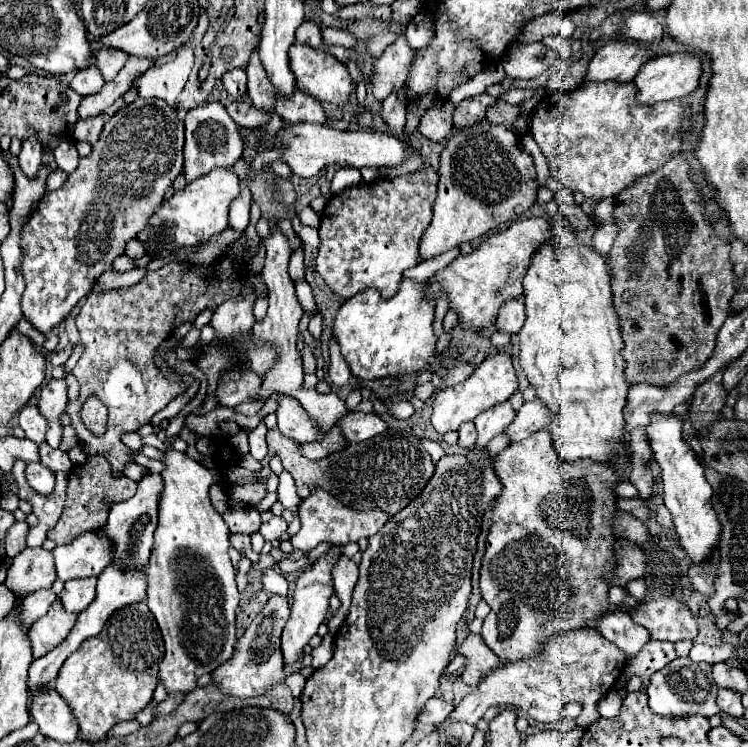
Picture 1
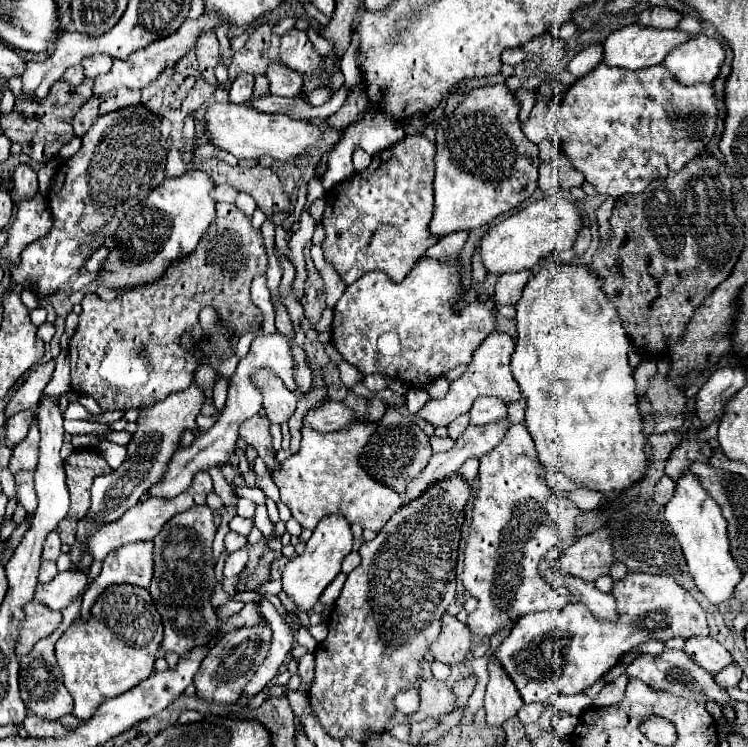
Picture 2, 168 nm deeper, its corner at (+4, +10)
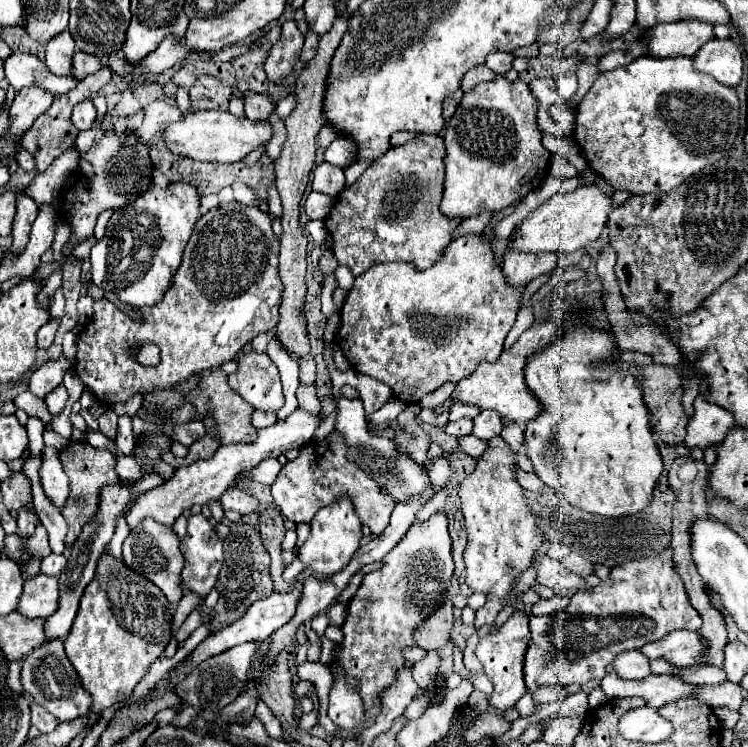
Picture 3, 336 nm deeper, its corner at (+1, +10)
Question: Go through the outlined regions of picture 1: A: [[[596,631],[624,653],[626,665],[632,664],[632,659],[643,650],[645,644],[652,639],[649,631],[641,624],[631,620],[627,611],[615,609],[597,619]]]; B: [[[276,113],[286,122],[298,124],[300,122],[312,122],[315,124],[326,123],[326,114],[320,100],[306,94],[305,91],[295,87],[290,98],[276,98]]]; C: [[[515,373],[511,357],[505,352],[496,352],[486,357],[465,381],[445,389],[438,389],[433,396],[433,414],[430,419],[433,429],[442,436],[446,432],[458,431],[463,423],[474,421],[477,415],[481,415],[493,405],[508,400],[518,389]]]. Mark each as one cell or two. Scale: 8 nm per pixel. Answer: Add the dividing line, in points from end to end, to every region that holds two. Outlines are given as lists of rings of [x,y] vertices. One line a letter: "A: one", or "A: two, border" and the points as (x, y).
A: one
B: one
C: one

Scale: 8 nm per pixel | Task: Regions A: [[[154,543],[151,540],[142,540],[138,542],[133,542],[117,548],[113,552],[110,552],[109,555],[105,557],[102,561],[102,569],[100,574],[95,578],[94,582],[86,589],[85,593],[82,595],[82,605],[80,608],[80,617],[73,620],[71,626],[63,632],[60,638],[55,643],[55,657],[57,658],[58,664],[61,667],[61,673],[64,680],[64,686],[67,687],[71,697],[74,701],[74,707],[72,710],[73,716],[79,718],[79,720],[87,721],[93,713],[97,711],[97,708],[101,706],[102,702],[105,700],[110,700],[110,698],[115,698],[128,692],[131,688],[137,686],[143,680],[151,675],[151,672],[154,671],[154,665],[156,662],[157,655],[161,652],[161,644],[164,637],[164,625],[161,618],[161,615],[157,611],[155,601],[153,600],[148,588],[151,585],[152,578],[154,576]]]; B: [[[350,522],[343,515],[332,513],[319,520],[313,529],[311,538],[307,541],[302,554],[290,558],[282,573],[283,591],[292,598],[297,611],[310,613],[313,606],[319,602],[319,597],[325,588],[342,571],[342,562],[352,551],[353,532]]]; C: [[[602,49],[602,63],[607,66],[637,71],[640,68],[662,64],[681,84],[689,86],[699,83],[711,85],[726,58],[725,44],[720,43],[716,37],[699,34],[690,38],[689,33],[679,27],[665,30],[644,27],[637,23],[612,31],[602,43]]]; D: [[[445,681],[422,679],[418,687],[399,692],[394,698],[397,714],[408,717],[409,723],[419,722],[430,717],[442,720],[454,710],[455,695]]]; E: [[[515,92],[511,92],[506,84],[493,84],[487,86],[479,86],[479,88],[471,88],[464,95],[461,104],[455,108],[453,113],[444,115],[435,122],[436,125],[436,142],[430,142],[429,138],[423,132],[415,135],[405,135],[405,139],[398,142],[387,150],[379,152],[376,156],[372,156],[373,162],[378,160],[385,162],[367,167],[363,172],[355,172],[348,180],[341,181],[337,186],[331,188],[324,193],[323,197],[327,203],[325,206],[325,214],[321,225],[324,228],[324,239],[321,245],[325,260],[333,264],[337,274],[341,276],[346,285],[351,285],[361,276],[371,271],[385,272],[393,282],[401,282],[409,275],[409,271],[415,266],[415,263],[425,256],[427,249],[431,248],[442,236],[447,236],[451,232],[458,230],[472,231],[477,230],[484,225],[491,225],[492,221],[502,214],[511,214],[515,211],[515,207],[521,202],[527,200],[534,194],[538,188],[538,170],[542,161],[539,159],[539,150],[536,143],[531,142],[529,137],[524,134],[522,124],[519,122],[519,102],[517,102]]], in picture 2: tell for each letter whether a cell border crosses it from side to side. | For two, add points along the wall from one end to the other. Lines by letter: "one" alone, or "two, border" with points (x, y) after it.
A: two, border (147, 589), (130, 583), (112, 583), (94, 600), (88, 616), (86, 618), (79, 617)
B: one
C: two, border (690, 39), (675, 47), (664, 58), (662, 63)
D: two, border (418, 687), (418, 708), (406, 716)
E: two, border (434, 143), (433, 210), (428, 223), (428, 230), (439, 238)

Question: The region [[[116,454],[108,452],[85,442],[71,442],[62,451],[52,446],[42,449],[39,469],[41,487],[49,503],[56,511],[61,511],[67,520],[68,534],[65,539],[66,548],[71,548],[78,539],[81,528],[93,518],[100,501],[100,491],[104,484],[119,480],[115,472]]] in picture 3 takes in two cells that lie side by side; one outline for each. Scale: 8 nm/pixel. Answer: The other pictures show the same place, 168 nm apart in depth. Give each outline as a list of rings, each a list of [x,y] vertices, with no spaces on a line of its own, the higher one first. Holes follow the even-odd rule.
[[[71,442],[67,448],[60,451],[60,460],[64,472],[70,481],[68,502],[61,511],[62,517],[67,520],[68,534],[65,539],[66,548],[71,548],[78,539],[81,528],[93,518],[100,501],[100,491],[104,484],[119,480],[115,472],[116,454],[108,452],[85,442]]]
[[[52,446],[42,449],[39,469],[41,487],[56,511],[63,511],[70,493],[70,481],[64,472],[60,452]]]

